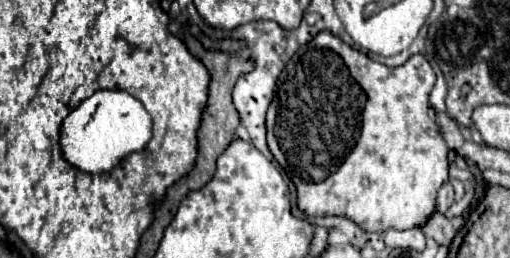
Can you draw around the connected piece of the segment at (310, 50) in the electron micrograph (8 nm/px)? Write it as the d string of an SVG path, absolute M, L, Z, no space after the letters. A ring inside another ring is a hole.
M319 32L319 36L315 36L309 44L301 46L295 52L295 56L287 62L287 66L283 68L279 82L277 82L275 100L271 102L269 112L267 112L267 144L269 144L273 158L287 172L287 176L291 174L291 182L297 188L297 208L307 216L345 216L365 232L385 232L389 228L409 230L409 228L423 226L429 220L429 216L435 212L435 196L437 196L437 190L441 188L441 184L447 182L447 168L449 168L449 162L447 162L449 148L439 132L439 126L429 116L429 94L431 94L433 84L435 84L435 72L433 72L431 64L427 62L427 58L421 54L411 56L403 66L389 68L385 64L371 60L369 56L361 54L359 50L353 50L341 38L333 36L331 32ZM357 84L361 86L361 90L367 96L367 102L363 106L361 128L357 128Z

